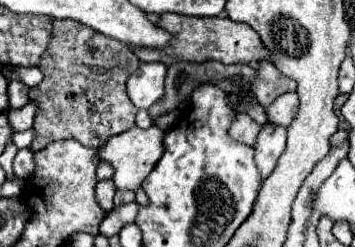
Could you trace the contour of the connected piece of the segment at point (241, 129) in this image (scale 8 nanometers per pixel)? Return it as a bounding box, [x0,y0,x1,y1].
[228,113,260,145]

